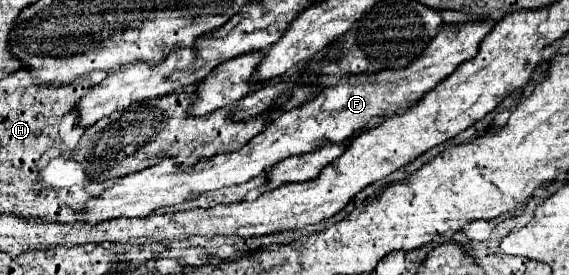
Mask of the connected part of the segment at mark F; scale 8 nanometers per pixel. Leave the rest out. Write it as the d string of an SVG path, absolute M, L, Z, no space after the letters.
M493 19L463 23L461 27L445 25L439 35L425 47L425 51L413 59L407 67L401 69L385 69L375 75L349 75L341 77L339 83L325 87L317 97L307 101L305 105L281 113L269 127L265 127L255 139L251 139L245 147L235 153L215 155L215 159L205 159L191 167L191 171L179 171L171 159L163 159L157 165L131 173L111 187L107 187L99 197L91 197L81 209L81 219L85 223L97 225L101 221L119 219L119 217L147 217L155 213L155 209L167 205L179 205L199 193L215 191L219 187L245 183L263 171L269 171L275 163L301 153L311 153L325 143L347 143L357 137L359 131L365 131L373 125L373 119L381 121L387 115L395 115L411 105L415 105L425 93L437 87L445 77L449 77L457 65L469 61L477 55L479 43L491 31Z

